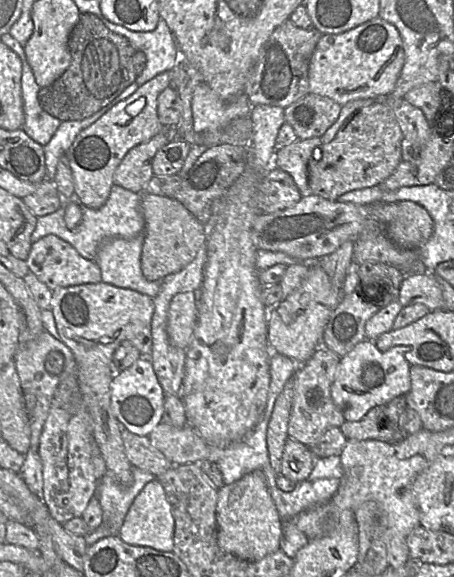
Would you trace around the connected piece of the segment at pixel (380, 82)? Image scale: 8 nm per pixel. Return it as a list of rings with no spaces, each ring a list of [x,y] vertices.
[[[379,17],[340,34],[324,34],[309,64],[309,93],[328,97],[341,106],[358,99],[386,98],[394,90],[404,62],[397,28]]]

